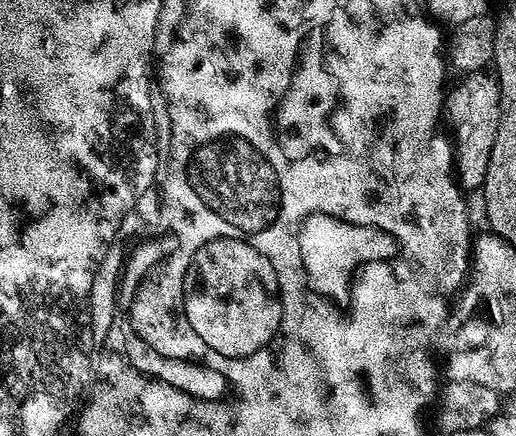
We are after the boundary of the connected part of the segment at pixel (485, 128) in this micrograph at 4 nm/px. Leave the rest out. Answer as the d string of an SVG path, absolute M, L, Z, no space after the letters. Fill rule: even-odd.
M481 73L478 75L473 75L471 77L465 78L463 80L464 84L461 85L460 88L457 89L456 92L451 92L450 95L450 111L452 107L452 115L454 118L457 119L460 124L456 127L456 139L454 135L454 171L455 174L458 176L458 182L463 188L465 192L468 191L476 191L479 192L484 185L484 178L486 177L486 173L488 172L488 166L490 165L490 153L494 149L494 141L498 137L498 127L500 125L500 84L496 82L495 78L491 74L488 73Z

